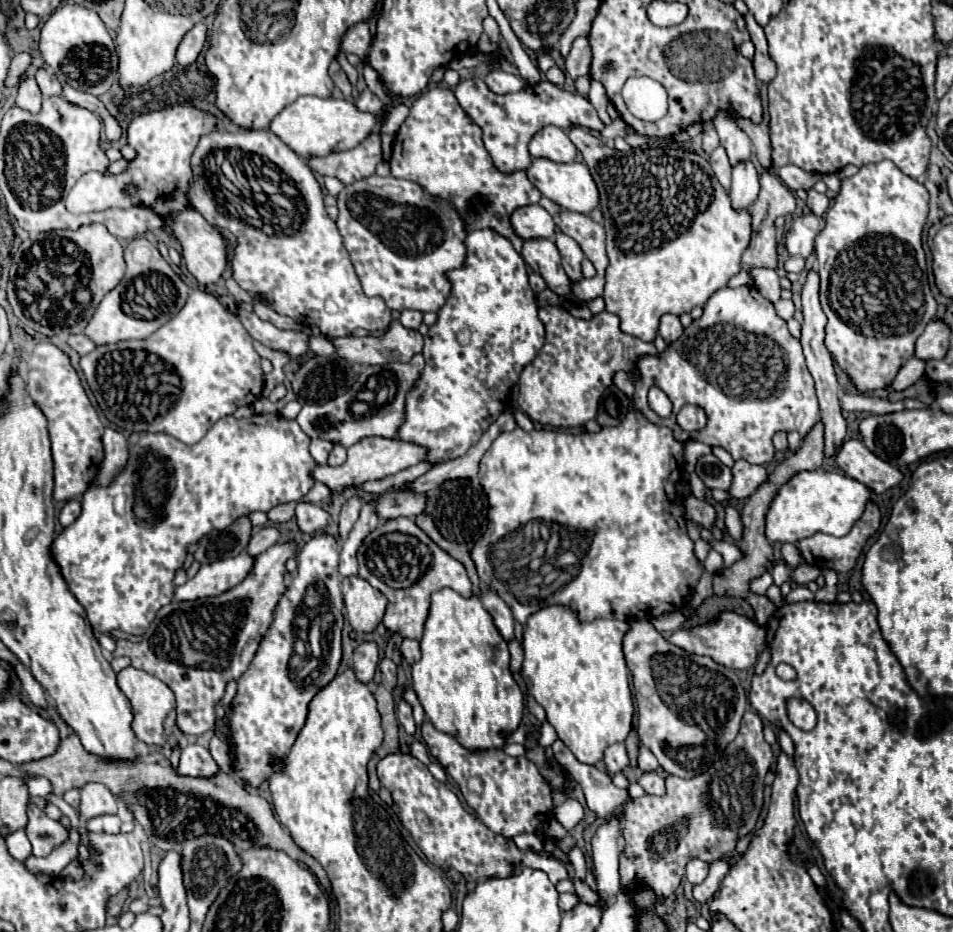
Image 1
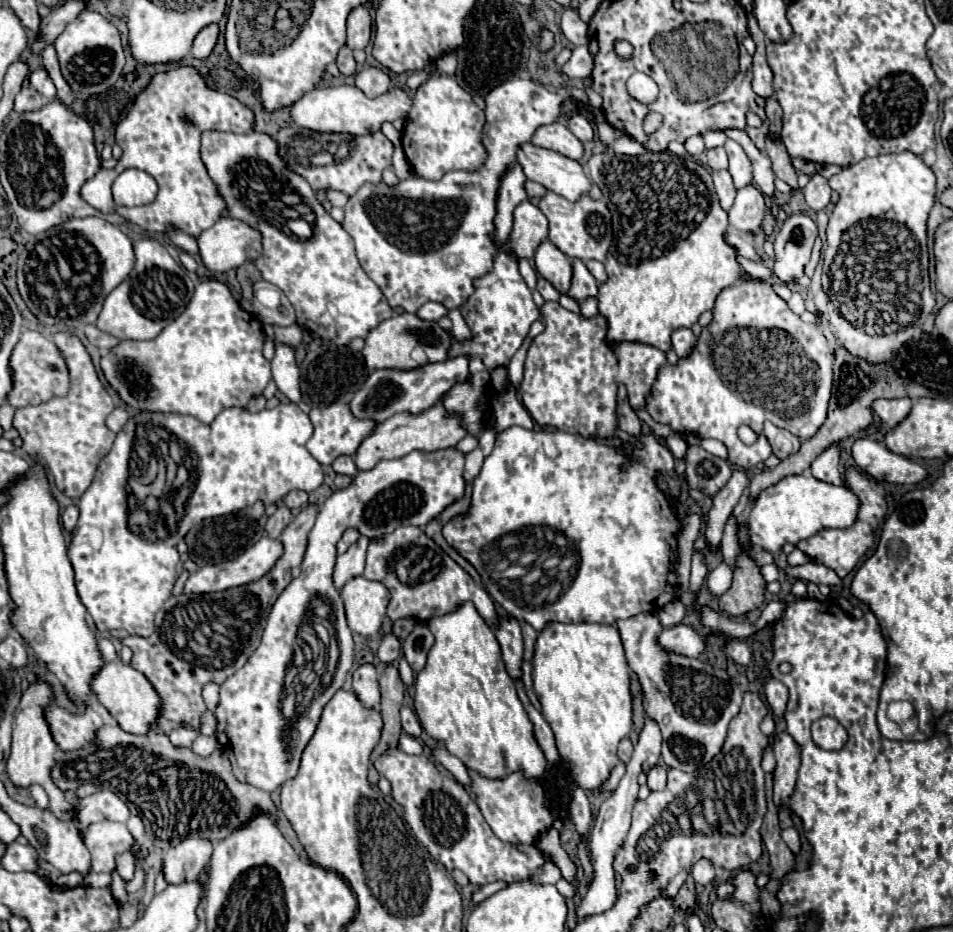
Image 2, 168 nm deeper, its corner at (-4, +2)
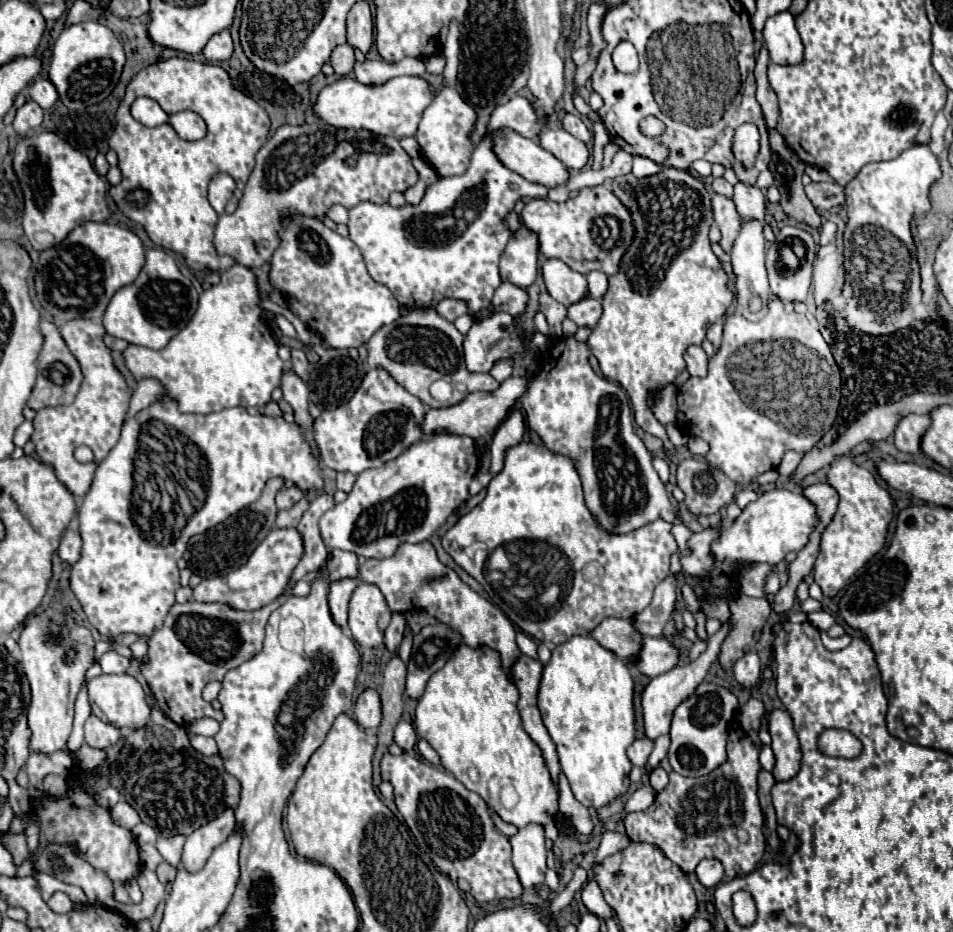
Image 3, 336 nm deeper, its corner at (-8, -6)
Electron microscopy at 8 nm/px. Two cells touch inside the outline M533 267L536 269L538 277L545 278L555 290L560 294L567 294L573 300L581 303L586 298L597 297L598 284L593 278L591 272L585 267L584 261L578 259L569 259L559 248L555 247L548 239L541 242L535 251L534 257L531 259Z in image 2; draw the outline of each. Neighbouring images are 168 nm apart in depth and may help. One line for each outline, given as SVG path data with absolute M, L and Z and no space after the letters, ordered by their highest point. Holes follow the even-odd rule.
M548 239L541 242L531 259L538 277L545 278L560 294L567 294L573 277L572 259Z
M572 259L573 277L567 296L581 303L586 298L597 297L598 284L591 272L585 267L584 261Z

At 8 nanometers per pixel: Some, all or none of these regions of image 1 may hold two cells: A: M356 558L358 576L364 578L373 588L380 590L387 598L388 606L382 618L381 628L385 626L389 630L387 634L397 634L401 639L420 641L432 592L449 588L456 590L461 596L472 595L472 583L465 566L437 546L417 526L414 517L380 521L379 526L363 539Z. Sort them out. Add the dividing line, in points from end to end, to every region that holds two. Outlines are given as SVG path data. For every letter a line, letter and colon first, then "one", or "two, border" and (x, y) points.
A: one

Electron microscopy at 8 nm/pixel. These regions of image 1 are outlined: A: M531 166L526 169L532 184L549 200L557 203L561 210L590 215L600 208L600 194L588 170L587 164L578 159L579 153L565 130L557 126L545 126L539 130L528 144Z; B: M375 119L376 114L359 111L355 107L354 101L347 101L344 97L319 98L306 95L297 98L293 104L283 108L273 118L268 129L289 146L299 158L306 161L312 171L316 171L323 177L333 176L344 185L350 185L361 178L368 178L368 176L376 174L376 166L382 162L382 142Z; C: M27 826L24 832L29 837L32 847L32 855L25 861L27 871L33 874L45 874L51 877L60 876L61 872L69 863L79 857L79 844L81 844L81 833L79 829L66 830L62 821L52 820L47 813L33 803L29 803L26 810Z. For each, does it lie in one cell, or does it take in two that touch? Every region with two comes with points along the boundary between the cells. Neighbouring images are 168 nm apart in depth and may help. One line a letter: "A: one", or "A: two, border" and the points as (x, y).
A: two, border (532, 159), (546, 157), (559, 163), (567, 163), (578, 159)
B: two, border (375, 128), (350, 149), (335, 150), (318, 157), (310, 157), (306, 161)
C: two, border (68, 830), (66, 838), (47, 855), (39, 858), (31, 855)

